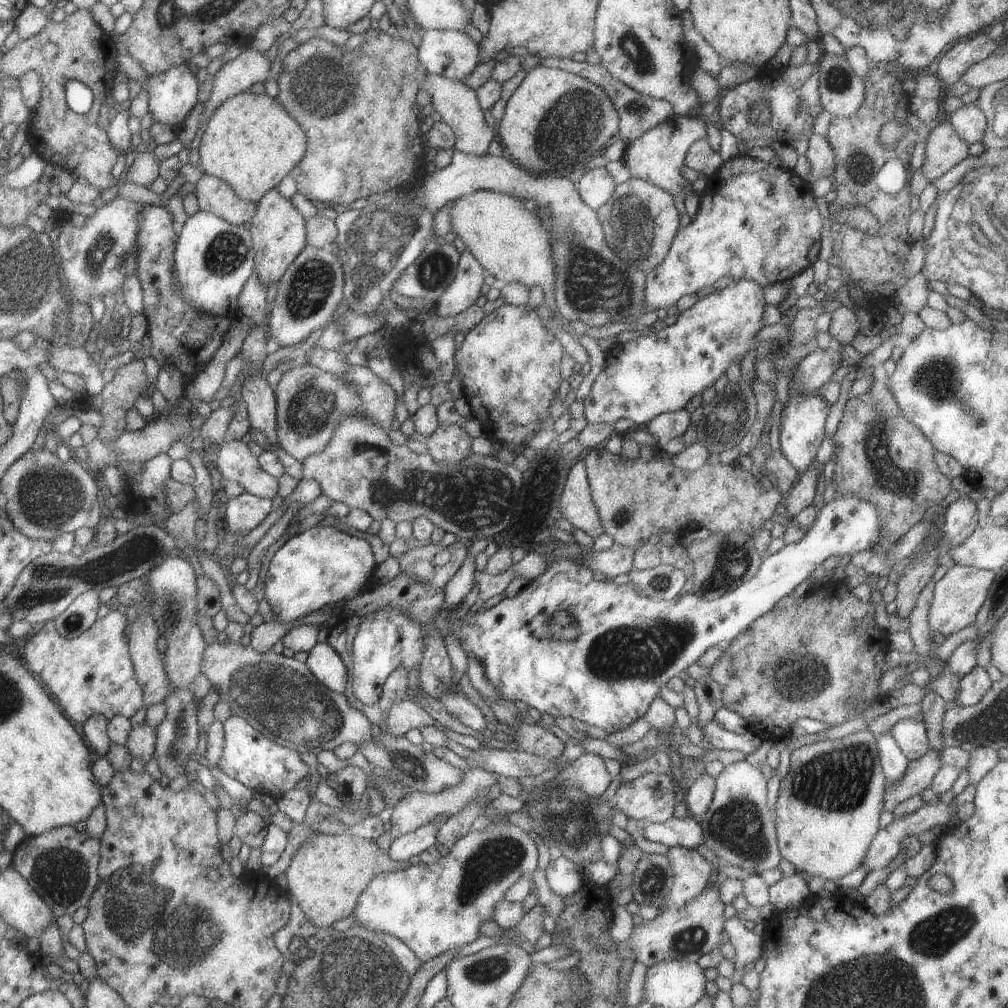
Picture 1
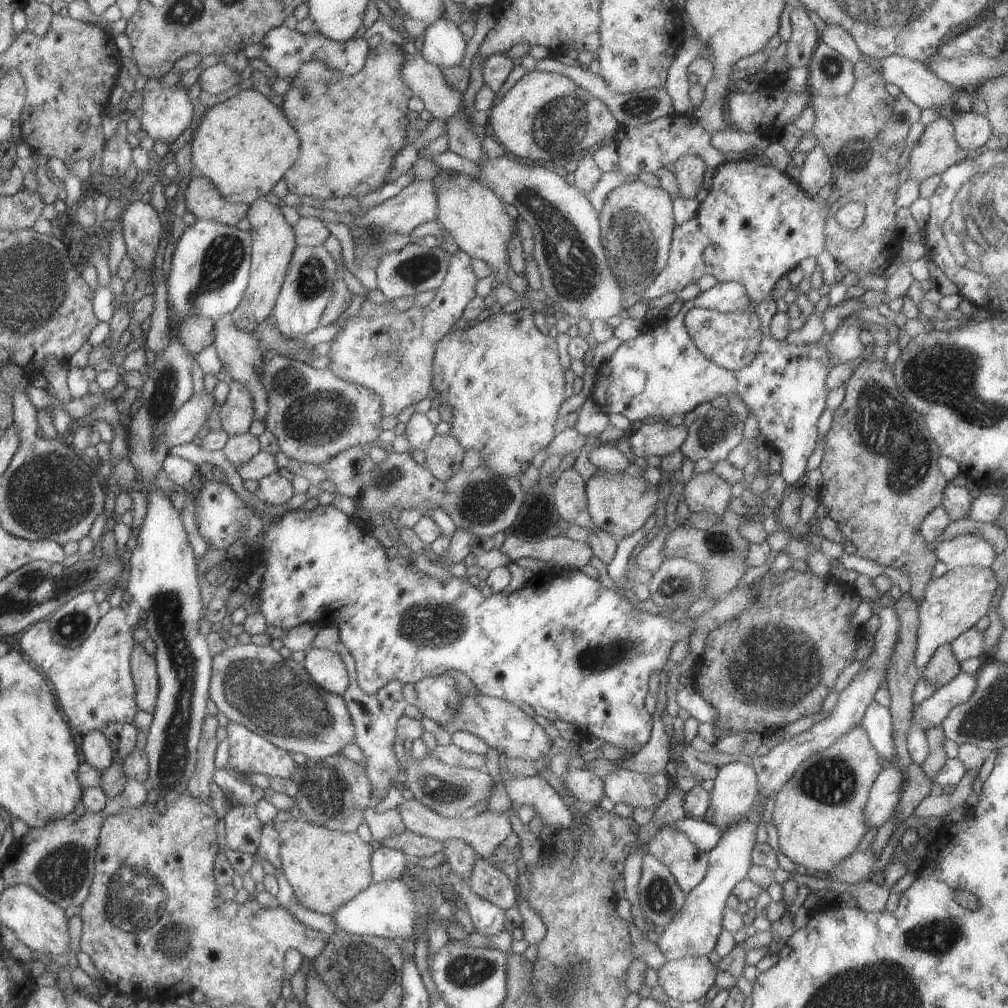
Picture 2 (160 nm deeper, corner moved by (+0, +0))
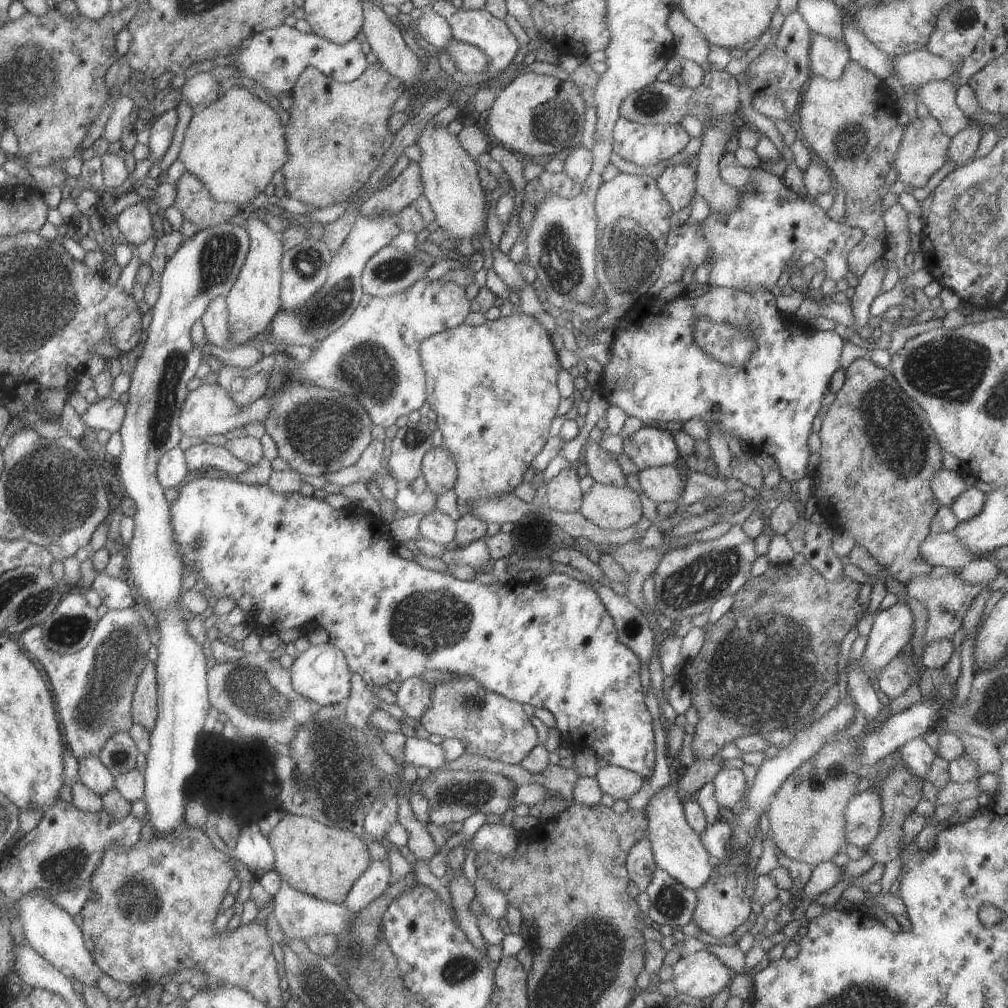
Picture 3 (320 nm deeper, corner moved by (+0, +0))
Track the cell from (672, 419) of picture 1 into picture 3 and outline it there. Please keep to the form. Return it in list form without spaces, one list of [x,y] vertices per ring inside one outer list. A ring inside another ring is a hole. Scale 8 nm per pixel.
[[[649,425],[622,438],[622,453],[639,471],[651,466],[674,465],[679,458],[671,432]]]

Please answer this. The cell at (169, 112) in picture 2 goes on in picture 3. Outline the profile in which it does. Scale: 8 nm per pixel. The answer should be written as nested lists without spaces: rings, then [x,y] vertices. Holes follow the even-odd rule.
[[[169,108],[161,113],[158,118],[153,118],[150,122],[149,136],[146,143],[149,149],[149,157],[154,160],[155,167],[159,164],[165,150],[171,144],[173,138],[173,128],[175,128],[175,108]]]

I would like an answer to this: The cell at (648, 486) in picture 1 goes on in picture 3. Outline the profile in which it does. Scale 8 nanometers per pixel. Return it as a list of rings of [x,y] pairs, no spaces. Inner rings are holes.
[[[594,482],[588,491],[582,494],[578,512],[583,515],[583,518],[599,528],[622,532],[627,527],[637,524],[641,518],[641,502],[633,489]]]

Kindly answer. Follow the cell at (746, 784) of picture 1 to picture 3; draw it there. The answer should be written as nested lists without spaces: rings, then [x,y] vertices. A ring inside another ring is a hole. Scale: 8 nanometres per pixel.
[[[723,767],[712,780],[714,797],[720,810],[738,807],[739,800],[745,794],[745,780],[741,769]]]

